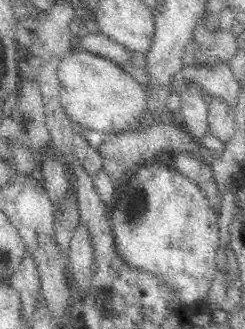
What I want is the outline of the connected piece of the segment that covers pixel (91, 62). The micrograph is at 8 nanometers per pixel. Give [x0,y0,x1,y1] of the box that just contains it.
[57,46,146,135]

